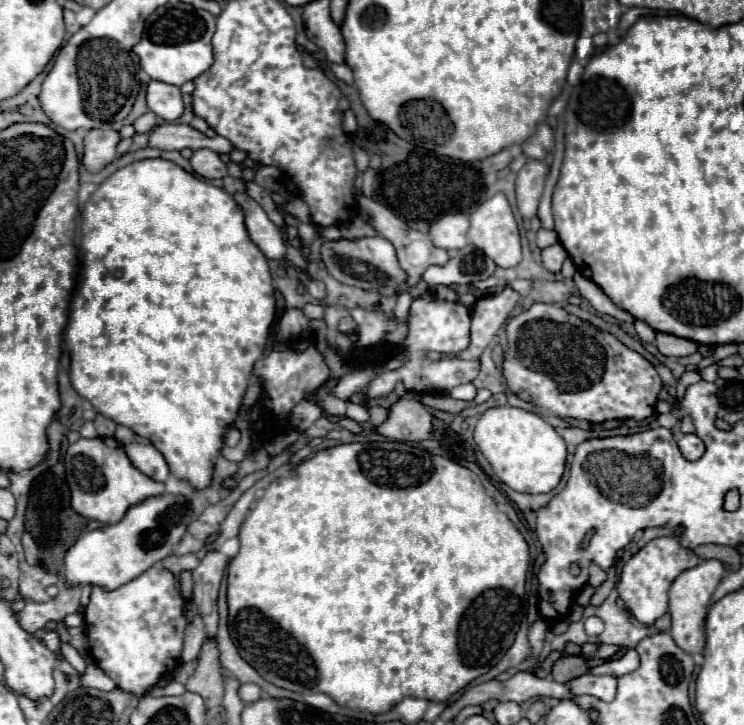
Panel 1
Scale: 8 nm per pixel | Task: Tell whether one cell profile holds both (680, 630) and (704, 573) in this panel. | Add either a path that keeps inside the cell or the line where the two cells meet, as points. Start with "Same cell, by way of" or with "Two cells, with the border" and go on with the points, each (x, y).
Same cell, by way of (677, 628), (697, 573)

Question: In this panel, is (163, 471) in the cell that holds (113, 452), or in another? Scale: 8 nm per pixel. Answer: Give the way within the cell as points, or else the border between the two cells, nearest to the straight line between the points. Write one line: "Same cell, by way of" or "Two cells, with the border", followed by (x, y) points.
Two cells, with the border (124, 447), (129, 460), (135, 465), (135, 468), (138, 468), (149, 478), (164, 483)

